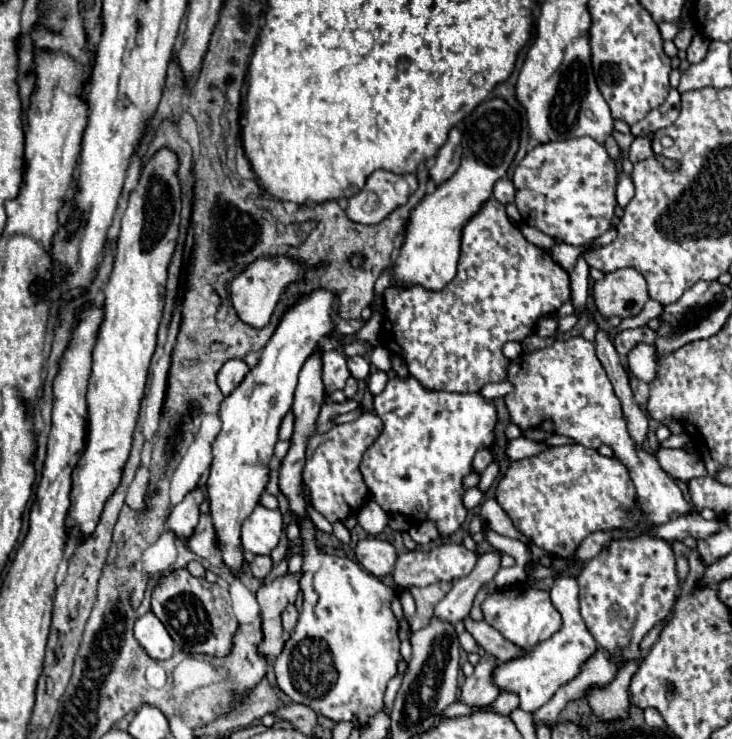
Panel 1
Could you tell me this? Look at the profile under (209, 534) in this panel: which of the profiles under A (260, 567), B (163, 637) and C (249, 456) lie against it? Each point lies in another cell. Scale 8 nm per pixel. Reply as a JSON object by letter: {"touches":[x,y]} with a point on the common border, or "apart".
{"A":"apart","B":"apart","C":{"touches":[215,531]}}

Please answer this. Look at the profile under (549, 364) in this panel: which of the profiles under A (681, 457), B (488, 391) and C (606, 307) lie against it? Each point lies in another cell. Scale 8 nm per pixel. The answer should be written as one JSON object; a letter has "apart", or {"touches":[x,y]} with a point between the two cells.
{"A":{"touches":[663,469]},"B":{"touches":[511,387]},"C":"apart"}

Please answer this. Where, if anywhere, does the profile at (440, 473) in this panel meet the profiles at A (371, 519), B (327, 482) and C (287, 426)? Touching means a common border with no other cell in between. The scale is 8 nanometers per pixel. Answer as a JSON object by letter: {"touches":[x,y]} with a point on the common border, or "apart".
{"A":{"touches":[379,506]},"B":{"touches":[365,451]},"C":"apart"}

